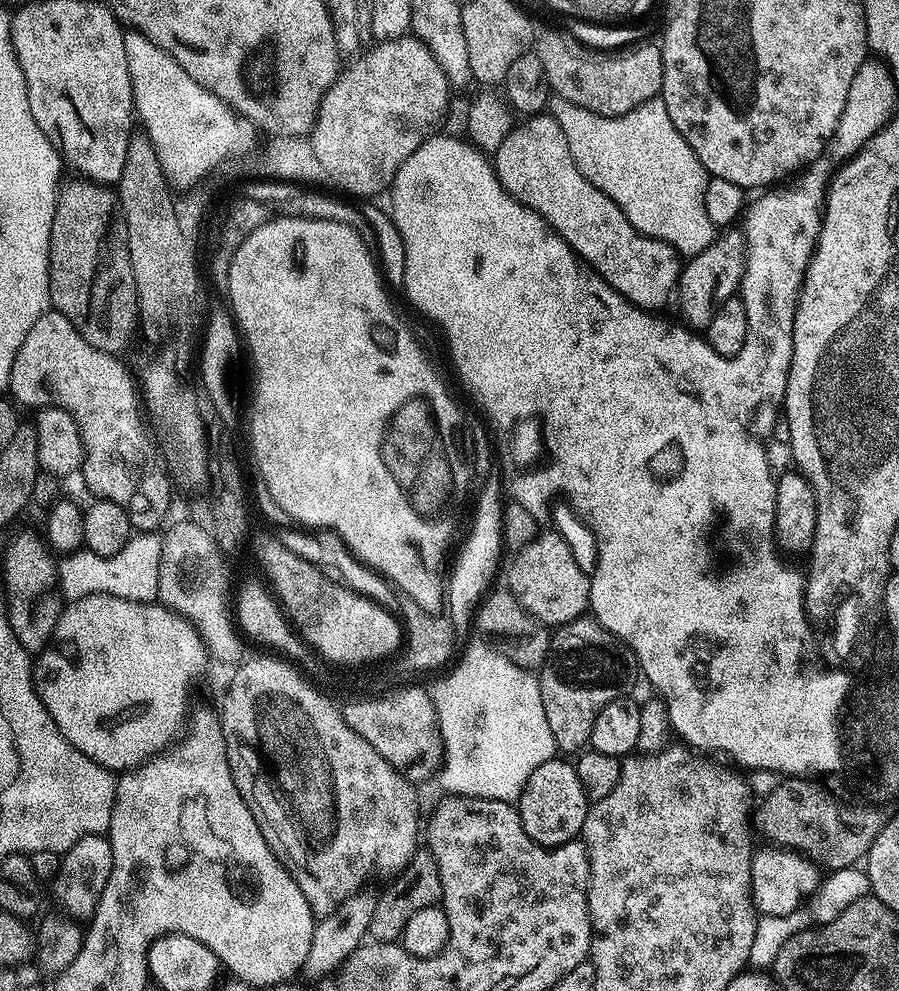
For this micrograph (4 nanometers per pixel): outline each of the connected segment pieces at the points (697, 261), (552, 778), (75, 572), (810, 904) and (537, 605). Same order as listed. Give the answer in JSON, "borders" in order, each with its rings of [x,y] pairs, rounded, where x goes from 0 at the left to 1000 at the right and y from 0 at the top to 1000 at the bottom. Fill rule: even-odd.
{"borders":[[[[814,228],[811,234],[802,233],[792,246],[781,252],[781,256],[769,259],[760,267],[754,284],[754,303],[756,299],[756,311],[762,319],[760,322],[771,332],[788,332],[790,321],[794,321],[799,309],[820,298],[819,290],[826,285],[828,269],[833,269],[833,266],[832,244],[826,233],[819,228]]],[[[615,765],[603,769],[603,773],[598,773],[594,781],[590,781],[576,808],[578,828],[585,842],[595,852],[601,852],[605,856],[620,856],[623,852],[632,852],[642,847],[648,841],[652,821],[656,814],[655,805],[647,797],[647,789],[643,789],[640,770],[632,768],[631,771],[630,768],[623,766],[627,765]]],[[[158,537],[126,561],[110,561],[97,555],[77,557],[66,566],[65,585],[76,592],[77,606],[96,603],[100,599],[122,599],[141,605],[169,607],[177,599],[177,565],[180,563],[181,547],[174,537]],[[71,565],[71,566],[70,566]]],[[[949,874],[947,876],[924,877],[913,887],[907,900],[889,916],[883,917],[879,922],[845,924],[842,927],[839,951],[834,954],[832,973],[841,979],[858,978],[861,967],[865,967],[865,959],[870,959],[870,955],[874,955],[874,951],[879,951],[879,947],[883,942],[919,930],[928,930],[928,926],[932,926],[932,922],[937,922],[937,918],[950,914],[950,910],[954,910],[959,905],[967,903],[967,900],[966,882],[960,875]]],[[[617,535],[602,536],[580,557],[568,562],[564,592],[578,605],[578,610],[606,632],[633,630],[655,617],[656,581],[638,567],[634,551]]]]}

